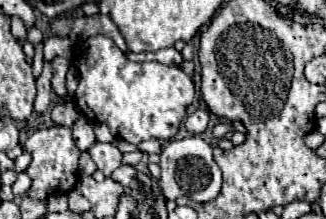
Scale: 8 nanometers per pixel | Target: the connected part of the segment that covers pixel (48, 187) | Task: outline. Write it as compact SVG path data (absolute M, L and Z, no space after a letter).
M53 125L49 129L41 129L35 131L23 145L23 149L27 153L33 155L31 165L25 169L25 173L31 177L31 187L25 193L31 199L39 199L39 201L47 201L47 197L51 193L69 193L71 189L75 189L77 181L79 181L79 173L77 173L77 165L79 165L79 155L81 151L77 149L73 137L71 137L71 129L69 127L59 127Z

